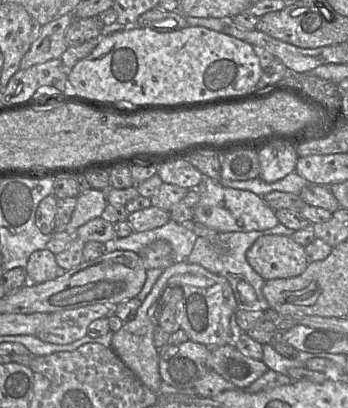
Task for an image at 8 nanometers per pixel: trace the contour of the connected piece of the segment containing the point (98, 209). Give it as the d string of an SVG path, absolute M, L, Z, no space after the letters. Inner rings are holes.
M90 189L88 192L79 194L76 201L76 207L66 229L69 234L74 234L80 226L90 220L101 217L108 204L104 193L96 189Z

